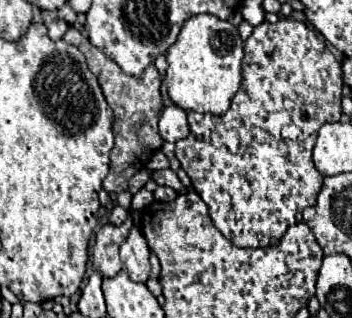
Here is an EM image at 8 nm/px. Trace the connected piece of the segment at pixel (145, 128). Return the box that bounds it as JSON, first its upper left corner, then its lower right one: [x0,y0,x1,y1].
[65,27,163,193]

